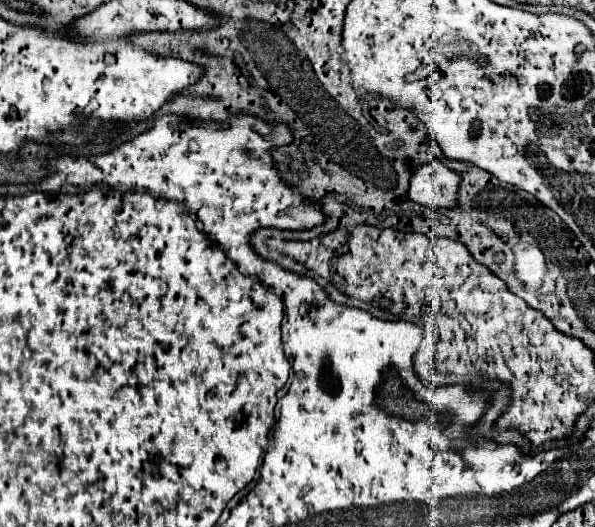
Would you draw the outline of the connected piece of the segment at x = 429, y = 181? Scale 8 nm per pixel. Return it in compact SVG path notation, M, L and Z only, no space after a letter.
M432 159L430 163L414 171L408 195L412 201L424 203L432 209L454 207L458 183L460 183L458 173L446 169L438 159Z

